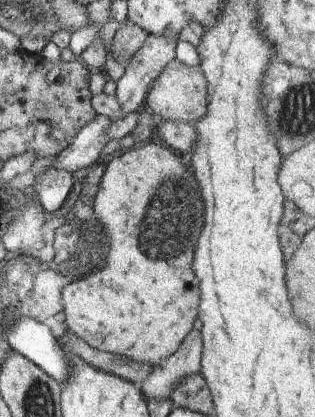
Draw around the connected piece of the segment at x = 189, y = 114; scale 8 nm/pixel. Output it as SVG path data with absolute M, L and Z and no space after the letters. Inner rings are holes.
M175 61L166 66L160 76L151 84L146 101L152 112L162 116L164 120L194 126L207 112L207 96L207 78L201 69Z

